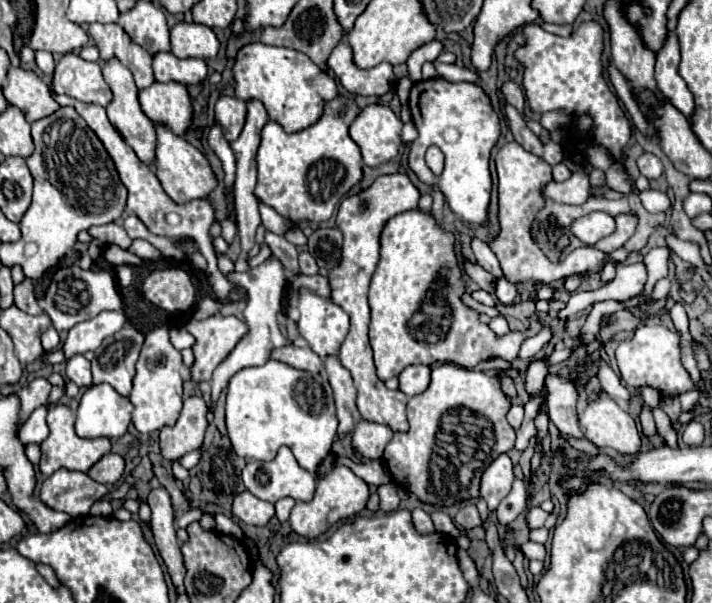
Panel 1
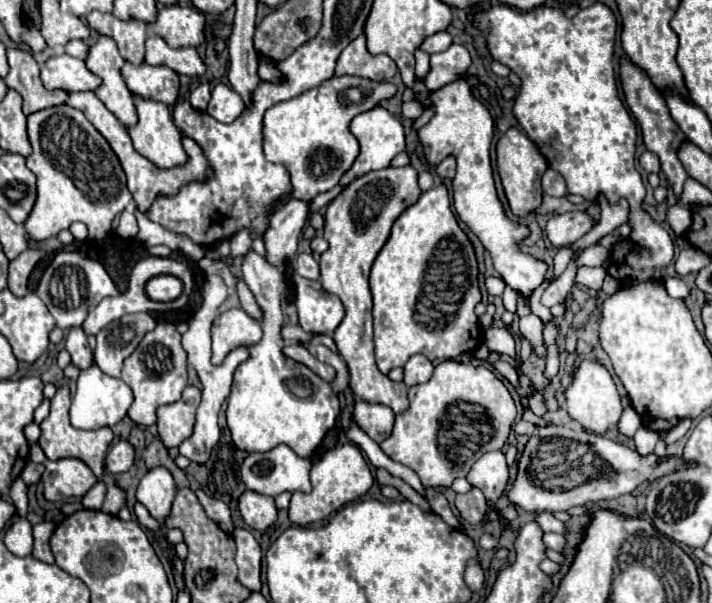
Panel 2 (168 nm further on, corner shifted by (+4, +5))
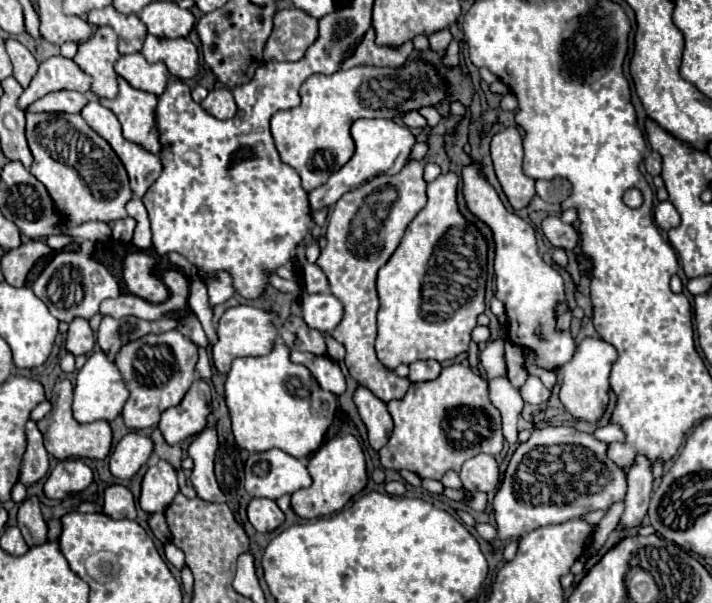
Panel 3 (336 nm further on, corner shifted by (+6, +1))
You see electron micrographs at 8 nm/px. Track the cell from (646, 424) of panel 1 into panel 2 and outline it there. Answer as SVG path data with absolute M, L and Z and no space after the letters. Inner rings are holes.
M640 426L638 428L638 432L636 432L636 436L634 436L634 444L636 444L636 452L640 454L640 456L646 456L646 454L652 454L654 452L654 446L656 446L656 442L658 442L658 432L652 432L652 430L648 430L648 428L644 428L644 426Z

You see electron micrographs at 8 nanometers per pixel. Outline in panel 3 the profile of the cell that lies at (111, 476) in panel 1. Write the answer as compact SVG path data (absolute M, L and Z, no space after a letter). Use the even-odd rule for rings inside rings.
M126 434L110 454L110 472L120 478L132 478L152 454L152 440L138 434Z

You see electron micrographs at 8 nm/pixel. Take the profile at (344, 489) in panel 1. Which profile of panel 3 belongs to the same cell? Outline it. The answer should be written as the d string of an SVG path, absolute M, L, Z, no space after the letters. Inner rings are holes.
M336 436L328 440L308 462L308 472L312 476L312 486L292 494L292 510L304 520L316 520L338 512L352 496L364 490L368 482L366 460L362 448L354 436Z

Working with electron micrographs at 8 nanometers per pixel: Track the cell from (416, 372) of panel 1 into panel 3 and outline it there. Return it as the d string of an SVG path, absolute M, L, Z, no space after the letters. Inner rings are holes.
M422 360L422 362L412 362L410 364L410 374L408 380L410 382L428 382L438 378L442 366L436 360Z

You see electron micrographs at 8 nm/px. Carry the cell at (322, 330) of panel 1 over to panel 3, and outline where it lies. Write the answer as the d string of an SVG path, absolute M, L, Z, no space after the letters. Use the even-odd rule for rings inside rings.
M302 294L302 318L320 332L332 332L342 318L342 304L332 294Z

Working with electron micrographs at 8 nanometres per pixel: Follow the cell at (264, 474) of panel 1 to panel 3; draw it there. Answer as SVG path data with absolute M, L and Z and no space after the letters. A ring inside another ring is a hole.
M280 448L250 454L244 472L244 488L254 498L276 500L312 484L306 460L294 458Z

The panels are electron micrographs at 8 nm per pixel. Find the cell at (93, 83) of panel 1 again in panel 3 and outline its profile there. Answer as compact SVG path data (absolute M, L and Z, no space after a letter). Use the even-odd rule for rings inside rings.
M52 56L40 64L30 86L18 98L18 106L26 110L28 104L56 90L76 90L86 94L90 86L92 86L92 78L88 78L88 74L84 74L74 64L74 60L68 60L64 56Z

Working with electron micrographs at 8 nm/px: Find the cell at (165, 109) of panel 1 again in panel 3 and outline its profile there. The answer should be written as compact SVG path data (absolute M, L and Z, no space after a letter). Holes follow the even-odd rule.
M140 52L120 56L120 60L116 62L114 68L116 68L118 76L122 76L132 88L150 92L154 96L164 94L164 90L170 82L168 68L162 62L148 64Z

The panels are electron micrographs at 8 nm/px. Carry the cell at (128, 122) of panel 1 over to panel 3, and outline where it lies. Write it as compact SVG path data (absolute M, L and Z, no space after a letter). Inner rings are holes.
M100 26L86 42L78 46L78 54L74 56L74 62L82 68L82 72L88 72L92 76L92 92L98 98L116 98L118 96L118 74L114 72L114 62L120 58L116 50L116 34L108 26Z

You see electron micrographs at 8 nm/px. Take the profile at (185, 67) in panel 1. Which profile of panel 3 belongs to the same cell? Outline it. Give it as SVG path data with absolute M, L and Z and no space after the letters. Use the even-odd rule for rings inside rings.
M148 34L142 46L142 56L148 62L164 62L170 74L180 80L194 78L198 74L198 50L186 38L166 40Z

